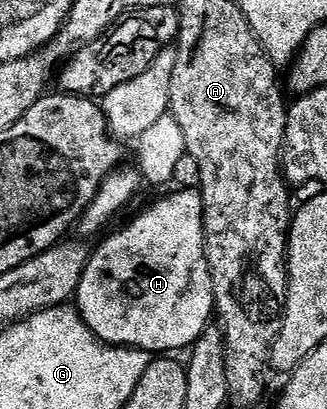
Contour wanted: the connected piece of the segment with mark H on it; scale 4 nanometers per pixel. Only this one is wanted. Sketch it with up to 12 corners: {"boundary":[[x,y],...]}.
{"boundary":[[201,191],[95,247],[76,307],[103,344],[174,354],[215,315]]}

